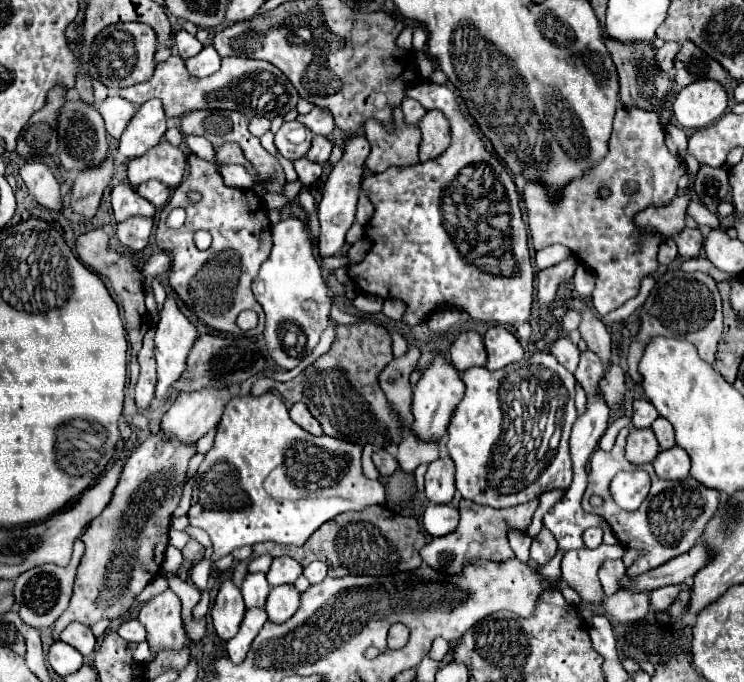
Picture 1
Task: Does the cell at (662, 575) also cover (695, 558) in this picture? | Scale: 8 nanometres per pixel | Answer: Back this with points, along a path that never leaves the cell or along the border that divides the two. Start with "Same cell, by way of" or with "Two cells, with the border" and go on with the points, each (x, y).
Same cell, by way of (677, 566)

